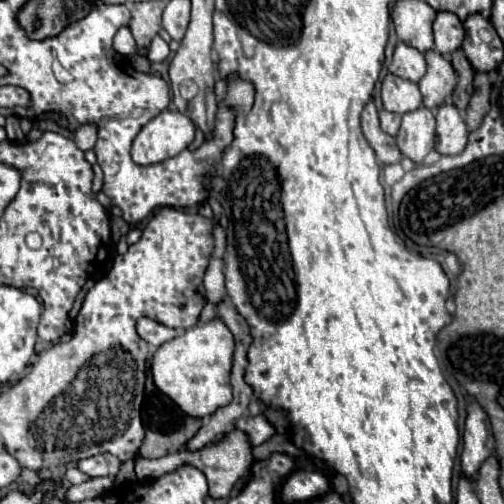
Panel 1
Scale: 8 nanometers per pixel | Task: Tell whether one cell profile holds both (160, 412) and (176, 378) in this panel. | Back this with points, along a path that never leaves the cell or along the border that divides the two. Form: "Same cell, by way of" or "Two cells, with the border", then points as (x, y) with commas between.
Two cells, with the border (159, 393), (167, 396), (173, 404), (176, 404), (181, 409), (183, 414), (201, 420)

